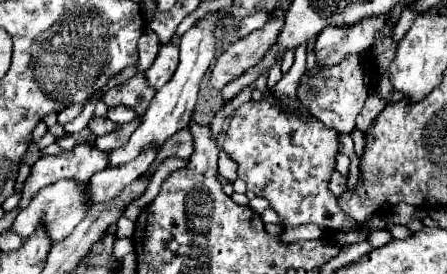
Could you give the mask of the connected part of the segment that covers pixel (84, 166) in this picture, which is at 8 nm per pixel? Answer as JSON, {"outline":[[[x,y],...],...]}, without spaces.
{"outline":[[[89,141],[75,145],[71,151],[61,151],[55,157],[41,157],[31,167],[31,175],[25,181],[19,207],[25,209],[39,189],[59,179],[75,179],[77,183],[89,183],[89,177],[97,171],[103,171],[107,165],[109,153],[99,151]]]}

